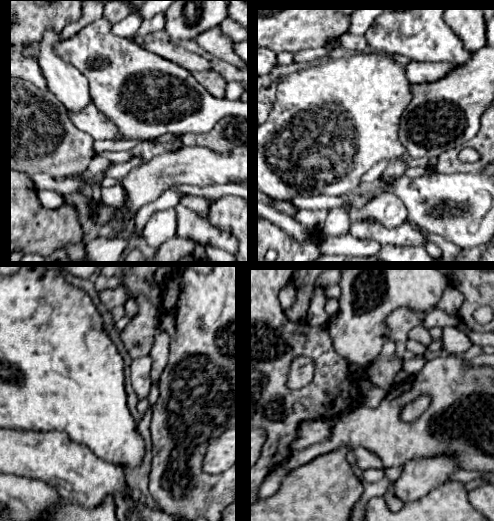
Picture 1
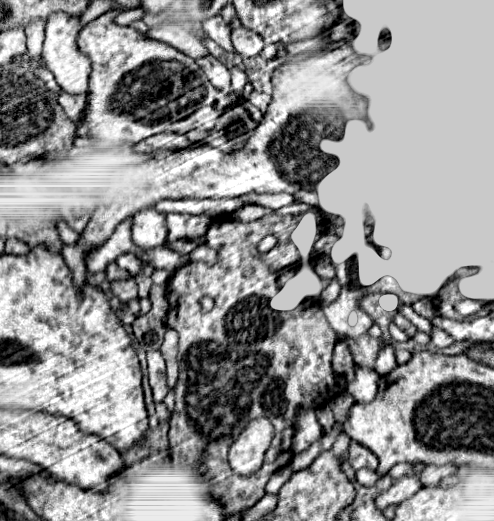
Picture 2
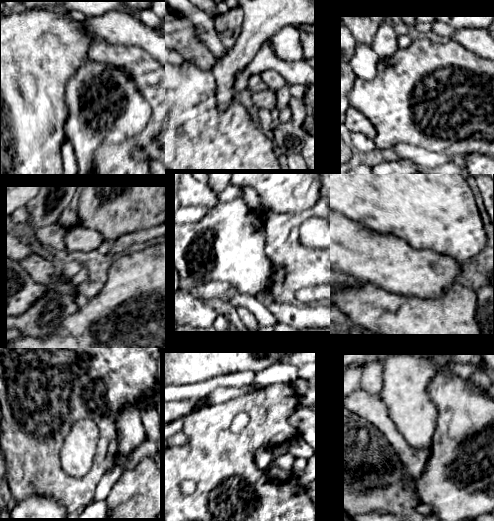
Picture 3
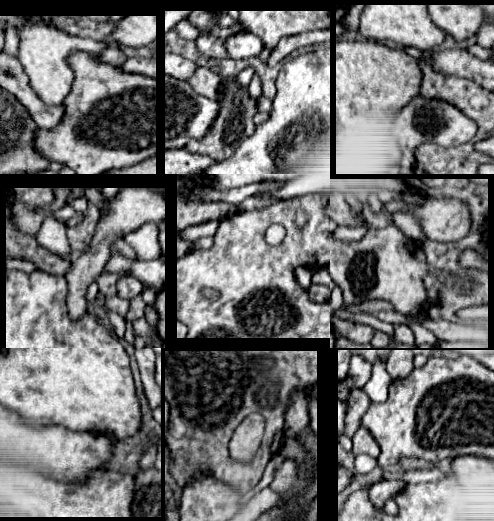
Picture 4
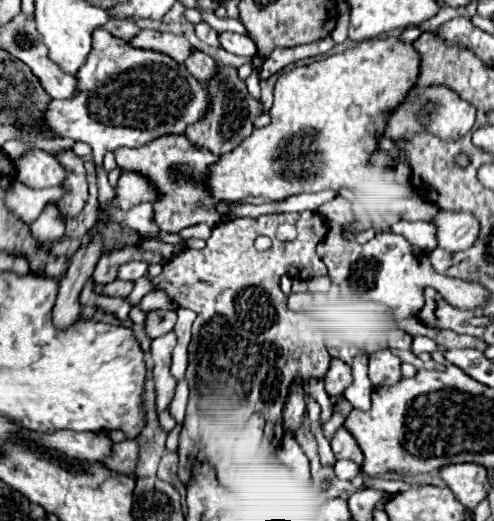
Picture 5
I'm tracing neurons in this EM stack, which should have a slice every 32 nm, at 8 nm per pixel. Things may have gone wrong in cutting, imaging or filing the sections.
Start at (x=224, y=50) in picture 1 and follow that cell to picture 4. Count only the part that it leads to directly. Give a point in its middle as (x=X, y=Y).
(x=216, y=48)

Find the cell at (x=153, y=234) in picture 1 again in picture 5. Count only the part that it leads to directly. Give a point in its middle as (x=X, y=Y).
(x=142, y=218)

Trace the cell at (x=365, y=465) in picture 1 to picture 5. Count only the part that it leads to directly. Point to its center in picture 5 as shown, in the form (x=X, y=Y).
(x=343, y=445)

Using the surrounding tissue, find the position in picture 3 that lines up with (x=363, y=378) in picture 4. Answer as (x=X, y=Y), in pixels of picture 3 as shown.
(x=348, y=53)

